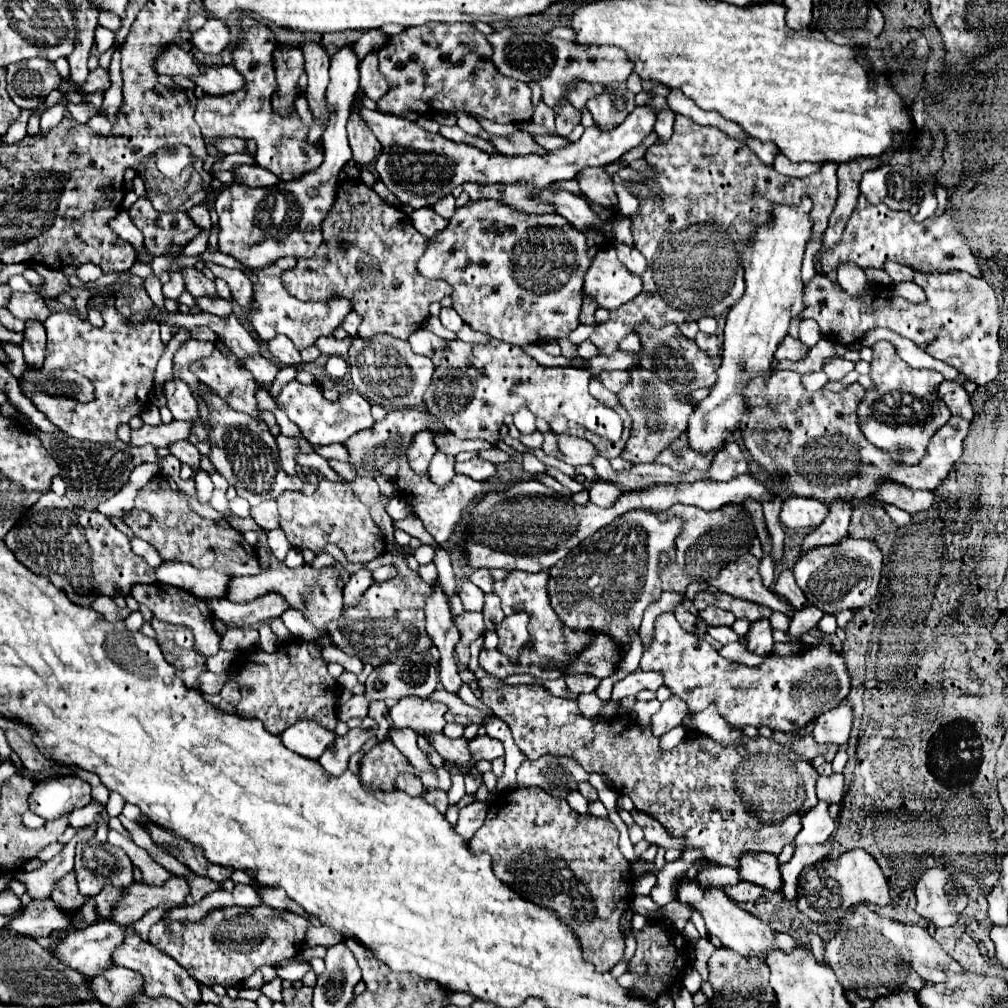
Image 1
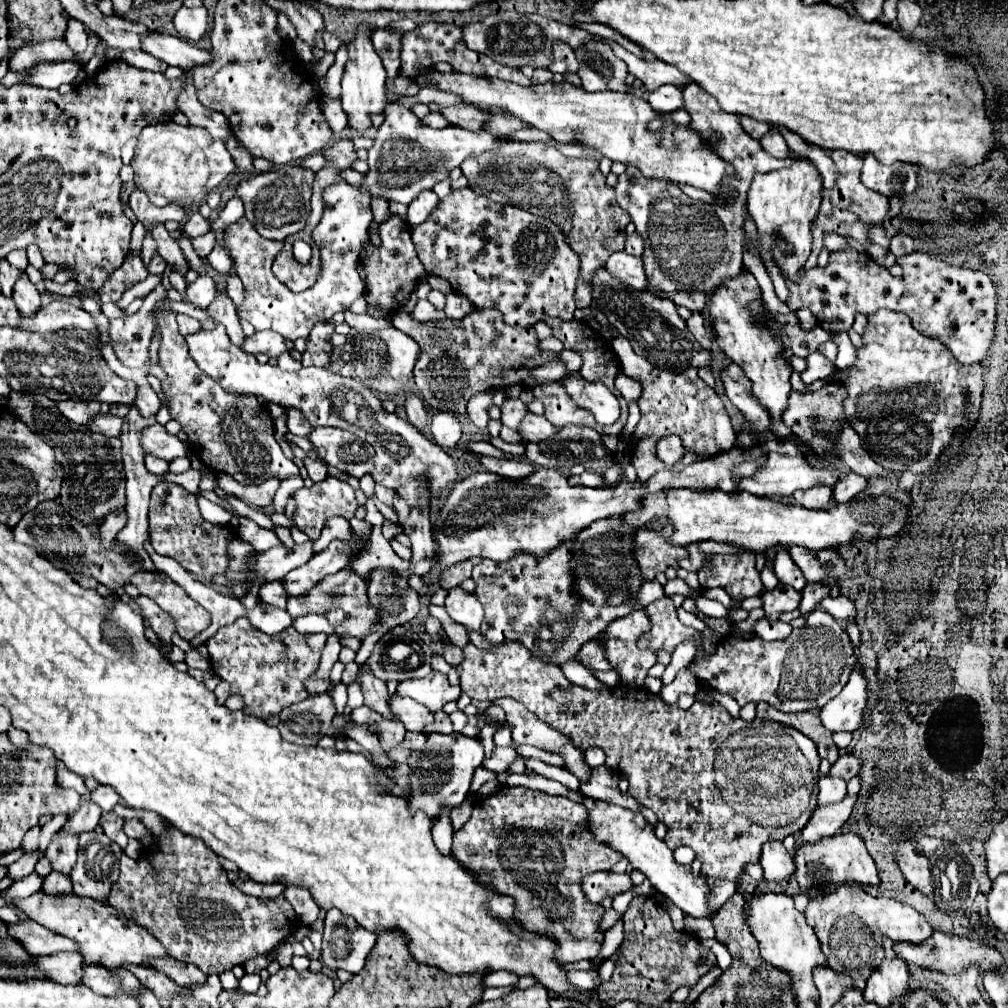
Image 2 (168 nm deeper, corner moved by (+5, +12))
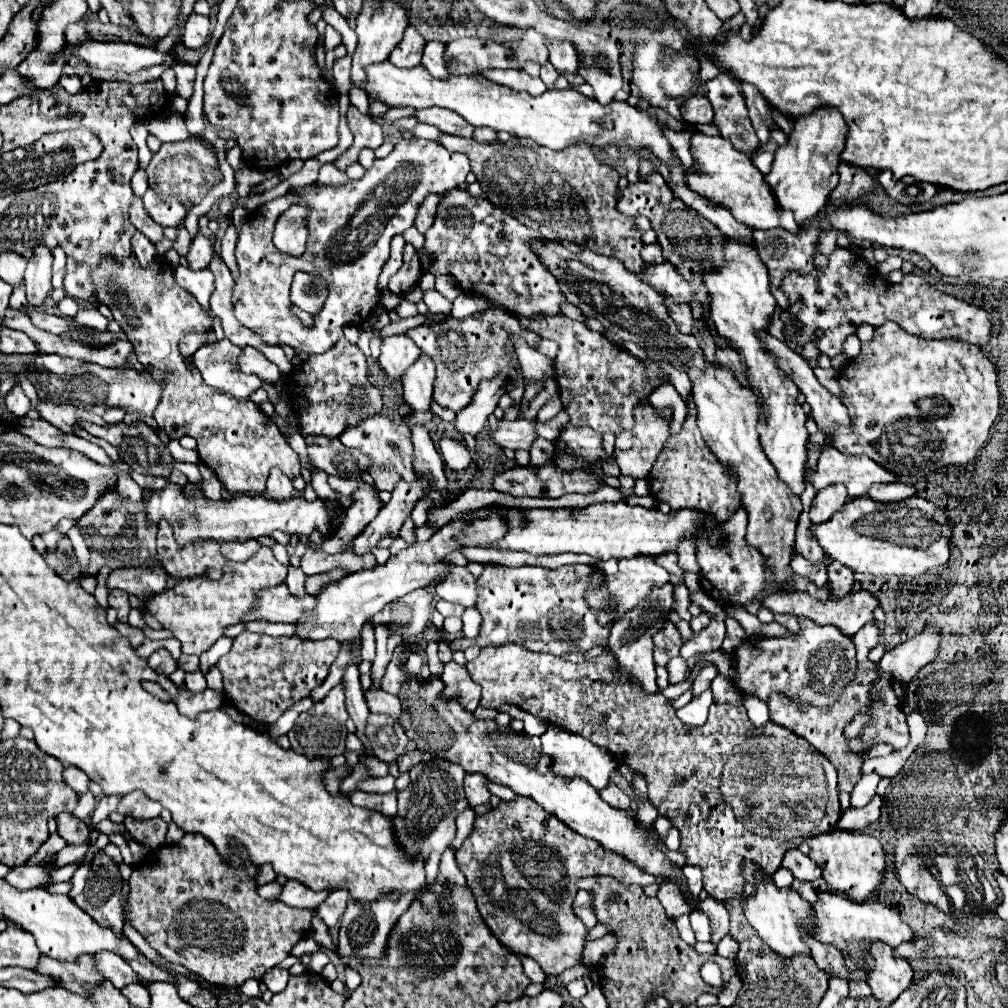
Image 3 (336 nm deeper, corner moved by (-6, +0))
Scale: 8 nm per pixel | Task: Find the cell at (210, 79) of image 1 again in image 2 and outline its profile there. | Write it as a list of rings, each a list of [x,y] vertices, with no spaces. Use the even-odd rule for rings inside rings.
[[[152,32],[148,36],[142,36],[142,50],[166,62],[168,66],[178,66],[184,72],[192,72],[196,66],[212,62],[208,50],[202,50],[182,38],[162,32]]]

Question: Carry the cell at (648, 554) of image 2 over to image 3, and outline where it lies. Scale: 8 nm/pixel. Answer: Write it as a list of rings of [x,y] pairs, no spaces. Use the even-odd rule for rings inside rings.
[[[635,556],[635,558],[629,558],[629,560],[627,558],[619,560],[617,574],[603,576],[601,588],[597,588],[593,592],[587,592],[585,596],[587,596],[587,604],[599,612],[597,614],[597,622],[601,626],[609,626],[615,620],[619,620],[627,610],[631,610],[637,604],[641,604],[645,600],[645,596],[653,588],[659,588],[665,582],[669,582],[669,572],[665,568],[657,566],[655,560],[653,560],[653,556]]]

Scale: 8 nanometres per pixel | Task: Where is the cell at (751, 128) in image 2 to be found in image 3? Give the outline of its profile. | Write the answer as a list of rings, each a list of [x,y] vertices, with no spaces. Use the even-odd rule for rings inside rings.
[[[743,82],[741,84],[741,92],[747,100],[747,108],[749,108],[749,118],[753,122],[753,130],[757,134],[757,138],[761,142],[769,140],[769,130],[773,128],[773,118],[771,118],[771,106],[769,102],[763,98],[763,94],[753,86]]]

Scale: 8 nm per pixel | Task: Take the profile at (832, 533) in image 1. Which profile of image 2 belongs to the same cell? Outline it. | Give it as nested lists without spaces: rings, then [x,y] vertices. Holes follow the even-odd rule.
[[[850,472],[834,484],[834,502],[844,504],[844,502],[852,500],[856,494],[860,494],[864,488],[866,488],[866,480],[862,476],[856,476],[854,472]]]

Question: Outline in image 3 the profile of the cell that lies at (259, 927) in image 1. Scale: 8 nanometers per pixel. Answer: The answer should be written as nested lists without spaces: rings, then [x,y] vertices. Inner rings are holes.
[[[185,834],[177,844],[151,850],[145,860],[133,868],[129,878],[129,920],[167,962],[189,968],[213,986],[241,986],[249,978],[261,980],[267,970],[283,962],[291,948],[307,936],[313,912],[261,898],[255,882],[257,872],[259,866],[249,860],[245,860],[241,868],[231,866],[205,836]]]

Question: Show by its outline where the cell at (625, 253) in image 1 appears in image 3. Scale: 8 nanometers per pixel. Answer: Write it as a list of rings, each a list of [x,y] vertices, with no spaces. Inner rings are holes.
[[[655,242],[655,244],[649,244],[643,248],[643,260],[647,260],[649,264],[659,264],[659,262],[665,262],[665,256],[661,252],[661,246]]]

